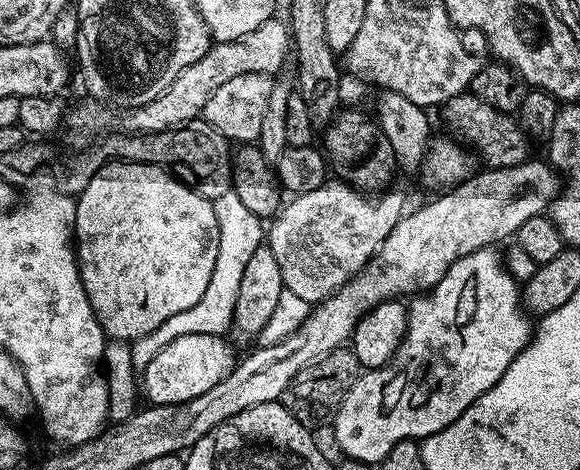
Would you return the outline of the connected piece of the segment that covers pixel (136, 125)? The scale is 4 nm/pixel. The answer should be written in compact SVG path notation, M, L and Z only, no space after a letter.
M278 20L260 23L256 31L248 31L248 35L240 35L240 39L211 44L210 50L196 59L192 67L184 67L184 71L180 71L180 75L176 75L172 84L159 97L152 99L152 103L129 110L123 116L126 118L123 119L121 128L136 133L159 133L165 129L176 129L195 120L203 112L209 97L230 79L253 73L281 74L286 56L289 53L291 56L292 53L292 34L287 22Z

